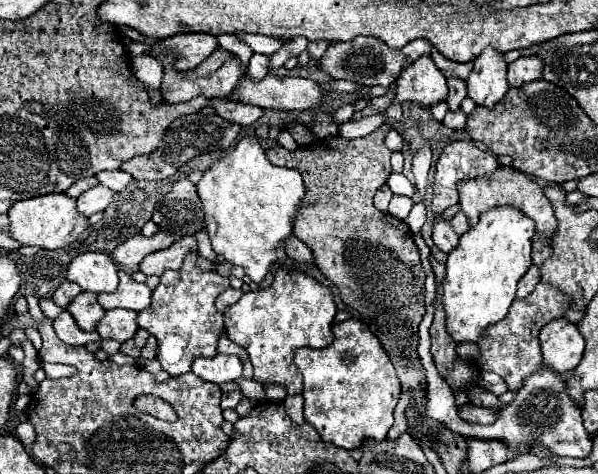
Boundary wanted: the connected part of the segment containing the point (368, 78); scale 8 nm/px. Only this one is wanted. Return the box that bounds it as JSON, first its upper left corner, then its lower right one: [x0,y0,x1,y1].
[318,36,432,88]

